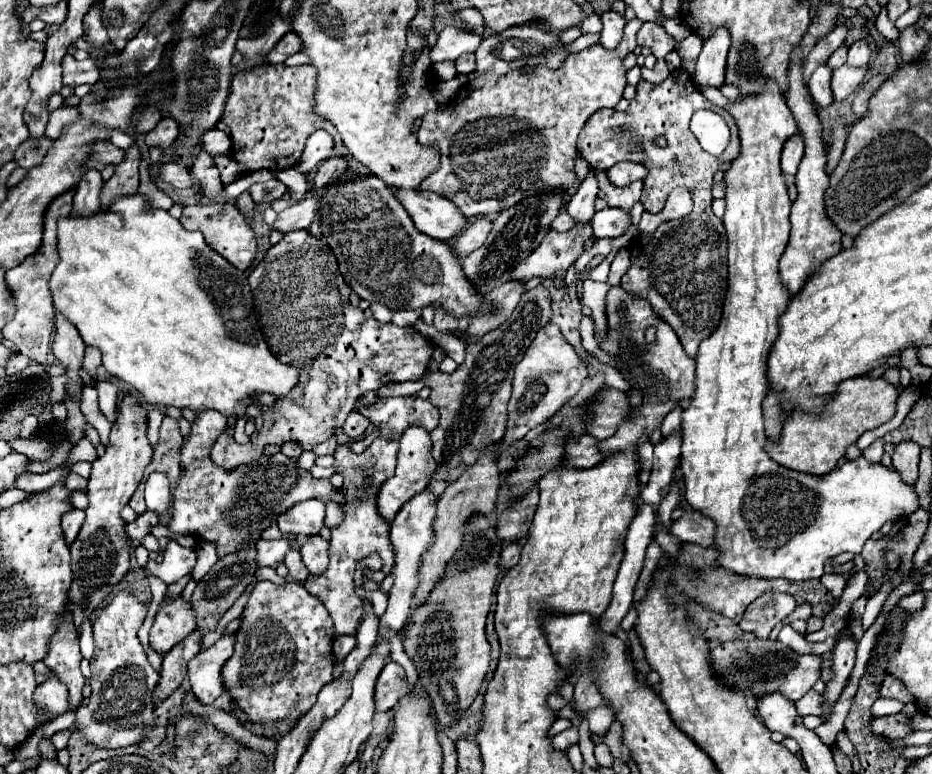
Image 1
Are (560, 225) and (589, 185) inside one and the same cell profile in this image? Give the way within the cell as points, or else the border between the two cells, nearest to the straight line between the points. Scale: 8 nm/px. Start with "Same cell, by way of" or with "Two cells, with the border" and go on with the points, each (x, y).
Two cells, with the border (565, 209), (567, 210), (567, 213), (569, 213), (569, 215), (571, 215), (571, 217), (575, 219), (576, 224)

